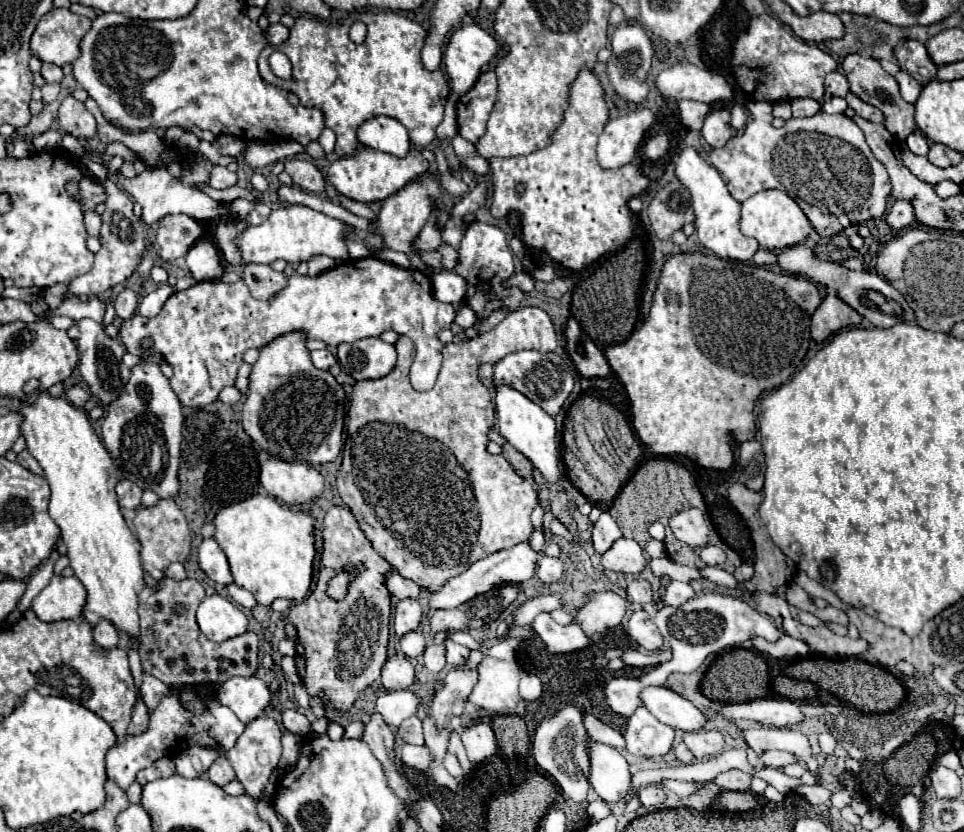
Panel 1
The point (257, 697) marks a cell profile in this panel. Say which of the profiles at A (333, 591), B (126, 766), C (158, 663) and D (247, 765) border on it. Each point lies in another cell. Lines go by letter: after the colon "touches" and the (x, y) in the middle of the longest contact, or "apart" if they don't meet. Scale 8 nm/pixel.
A: apart
B: touches (230, 709)
C: touches (239, 675)
D: touches (255, 717)

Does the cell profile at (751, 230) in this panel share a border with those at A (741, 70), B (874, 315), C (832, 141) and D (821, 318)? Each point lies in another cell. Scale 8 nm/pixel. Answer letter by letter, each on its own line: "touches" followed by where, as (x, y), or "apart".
A: apart
B: touches (790, 247)
C: touches (790, 197)
D: apart

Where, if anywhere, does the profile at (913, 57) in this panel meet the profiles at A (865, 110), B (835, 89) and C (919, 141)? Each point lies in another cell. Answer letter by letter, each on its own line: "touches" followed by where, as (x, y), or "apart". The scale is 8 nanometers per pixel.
A: apart
B: apart
C: apart

